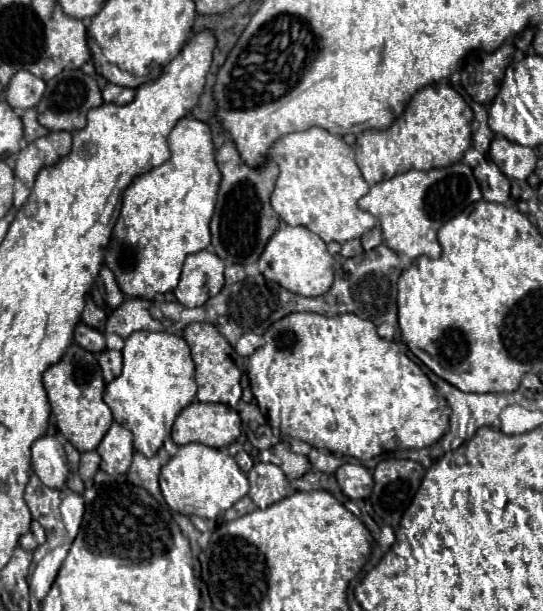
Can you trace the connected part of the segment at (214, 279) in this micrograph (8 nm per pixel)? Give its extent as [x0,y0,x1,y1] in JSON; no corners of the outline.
[174,249,224,307]

